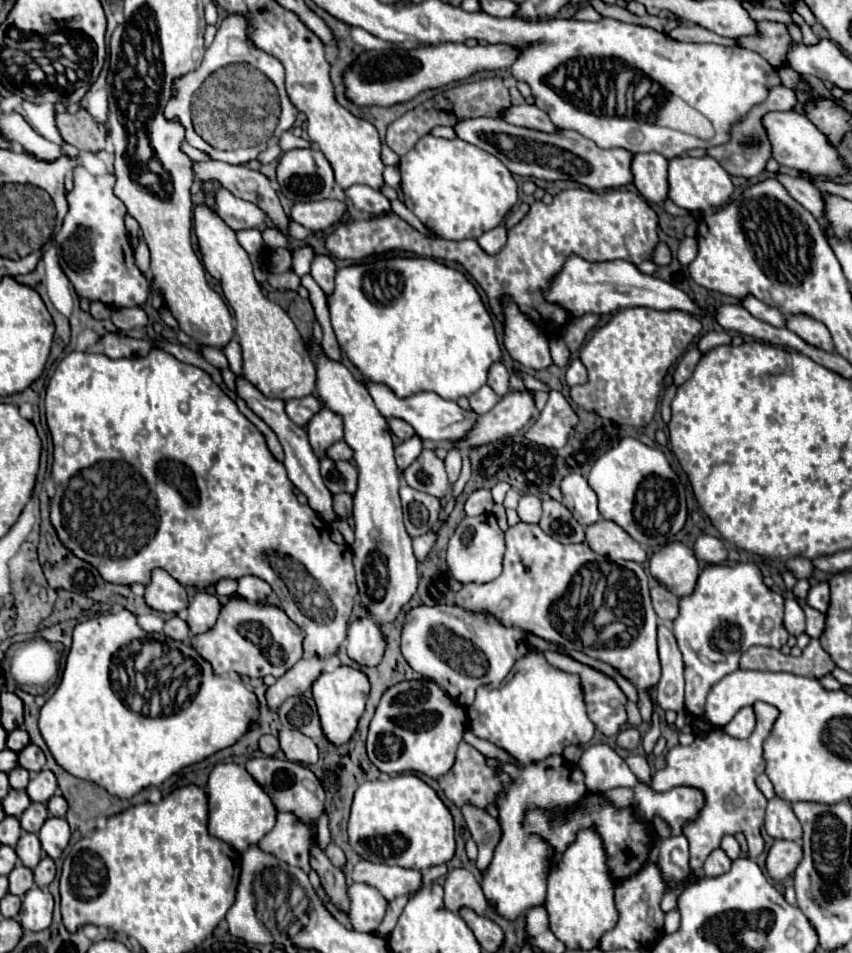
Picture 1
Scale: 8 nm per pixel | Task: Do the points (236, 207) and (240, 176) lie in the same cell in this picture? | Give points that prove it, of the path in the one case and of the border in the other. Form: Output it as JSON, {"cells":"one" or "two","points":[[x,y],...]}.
{"cells":"two","points":[[220,187],[226,188],[227,191],[230,191],[238,198],[242,198],[242,200],[257,204],[266,212],[267,218]]}

